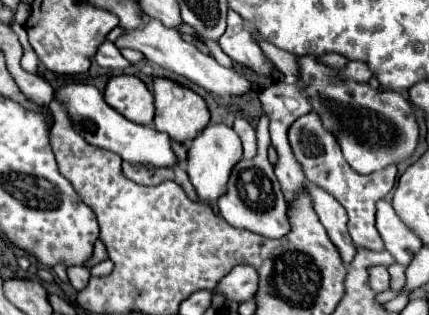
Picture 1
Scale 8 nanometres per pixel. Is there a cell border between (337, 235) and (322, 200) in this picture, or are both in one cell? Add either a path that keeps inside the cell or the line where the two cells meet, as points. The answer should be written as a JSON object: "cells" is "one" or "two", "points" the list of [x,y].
{"cells":"one","points":[[331,218]]}

